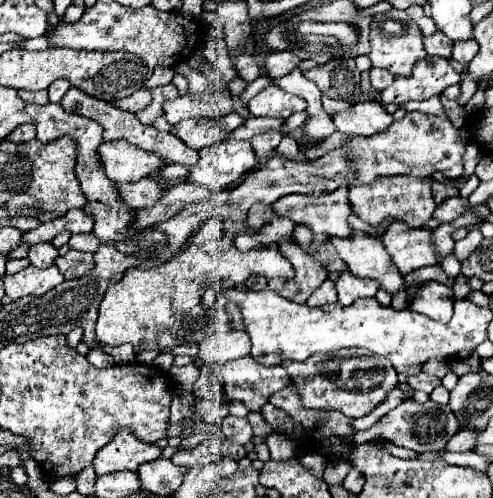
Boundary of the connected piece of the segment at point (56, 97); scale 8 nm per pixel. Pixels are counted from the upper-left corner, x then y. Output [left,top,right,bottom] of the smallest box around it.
[47,81,71,103]

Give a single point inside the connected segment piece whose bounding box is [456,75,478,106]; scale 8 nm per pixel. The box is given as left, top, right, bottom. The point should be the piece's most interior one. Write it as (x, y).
(468, 87)

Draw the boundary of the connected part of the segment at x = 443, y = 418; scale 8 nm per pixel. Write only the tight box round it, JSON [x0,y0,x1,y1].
[357,399,459,453]

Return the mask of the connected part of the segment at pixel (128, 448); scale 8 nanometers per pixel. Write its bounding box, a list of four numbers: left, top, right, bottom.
[93,431,161,475]

